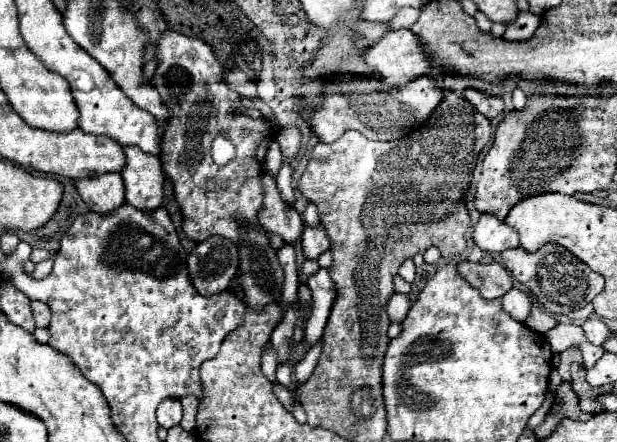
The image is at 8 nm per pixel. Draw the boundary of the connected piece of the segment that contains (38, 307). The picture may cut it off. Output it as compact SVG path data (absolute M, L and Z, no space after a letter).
M33 302L31 308L33 308L33 316L35 316L35 322L37 322L37 328L47 328L49 320L51 320L49 306L45 302Z

